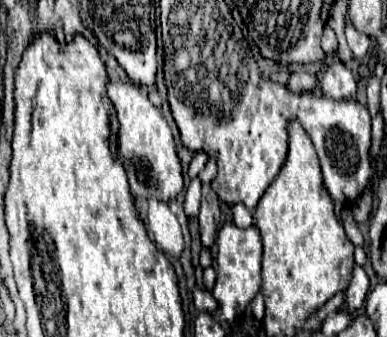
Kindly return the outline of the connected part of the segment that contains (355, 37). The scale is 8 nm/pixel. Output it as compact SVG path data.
M347 24L347 28L345 28L345 36L347 36L347 42L349 42L349 48L351 48L353 56L363 58L365 52L369 50L369 46L371 46L371 38L367 34L357 32L351 24Z

